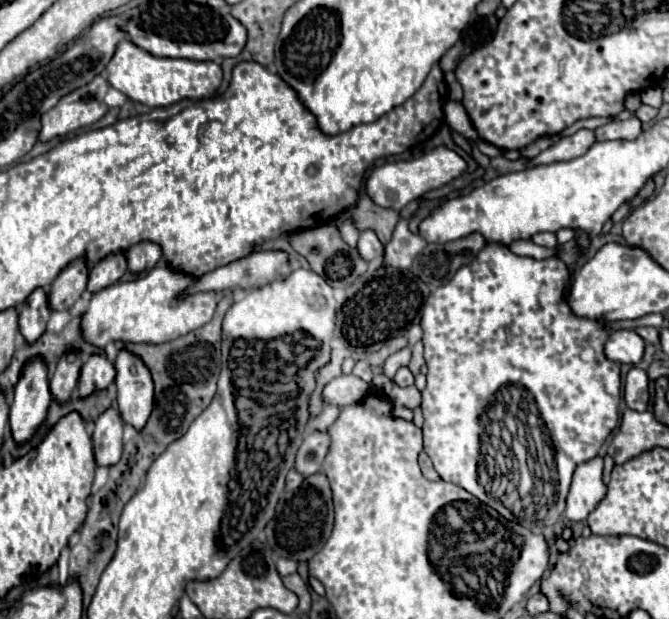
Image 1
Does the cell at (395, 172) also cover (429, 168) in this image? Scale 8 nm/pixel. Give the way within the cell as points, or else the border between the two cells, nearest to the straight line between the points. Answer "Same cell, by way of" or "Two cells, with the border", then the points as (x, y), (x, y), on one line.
Same cell, by way of (412, 170)

